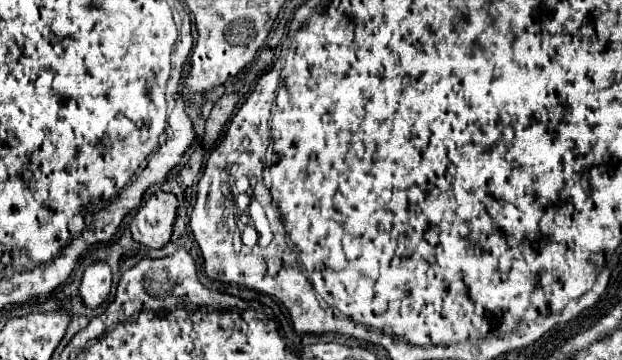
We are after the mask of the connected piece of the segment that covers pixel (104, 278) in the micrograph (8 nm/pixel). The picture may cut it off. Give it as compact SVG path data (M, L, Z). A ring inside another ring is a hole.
M96 262L94 266L86 268L80 284L82 304L86 308L98 308L100 304L104 304L110 294L110 284L112 284L112 274L108 264Z

